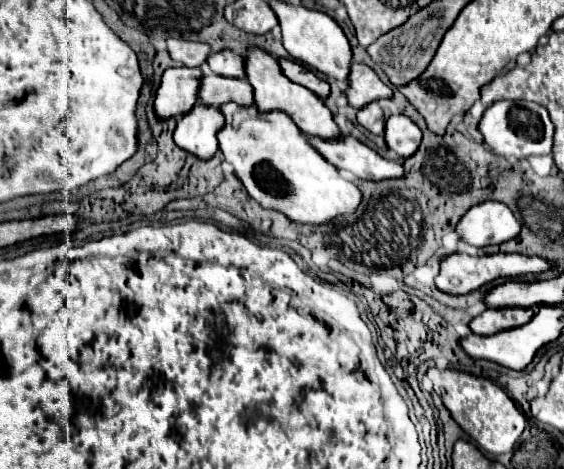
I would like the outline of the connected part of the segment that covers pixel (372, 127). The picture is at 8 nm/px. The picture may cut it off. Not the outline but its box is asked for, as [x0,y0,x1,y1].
[357,103,385,135]

